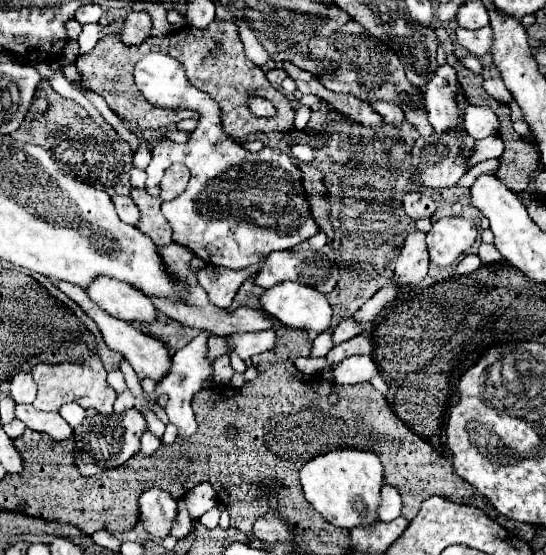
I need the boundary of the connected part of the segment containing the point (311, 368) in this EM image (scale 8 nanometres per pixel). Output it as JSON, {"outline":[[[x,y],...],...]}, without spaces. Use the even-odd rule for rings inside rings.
{"outline":[[[295,358],[293,362],[301,372],[305,374],[321,374],[325,370],[325,364],[327,364],[327,358]]]}

